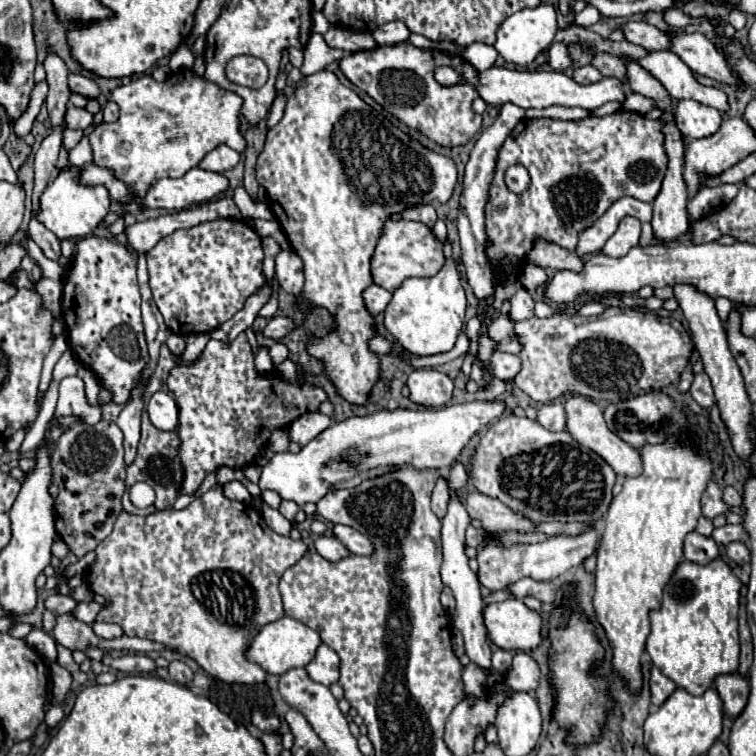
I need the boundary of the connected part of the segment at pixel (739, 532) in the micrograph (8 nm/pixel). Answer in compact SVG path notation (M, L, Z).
M729 523L723 525L723 527L715 527L711 537L719 545L729 545L731 541L741 541L741 543L749 541L749 535L745 533L745 529L741 525L729 525Z

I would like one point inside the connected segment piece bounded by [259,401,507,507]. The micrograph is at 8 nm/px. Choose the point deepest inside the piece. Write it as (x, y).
(345, 454)

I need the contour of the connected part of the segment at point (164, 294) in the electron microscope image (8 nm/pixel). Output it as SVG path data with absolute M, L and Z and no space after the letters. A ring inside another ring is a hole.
M219 219L201 223L191 229L179 229L167 237L163 237L149 253L149 281L153 299L165 317L167 327L177 335L191 335L191 333L209 333L227 319L231 319L245 303L245 299L255 293L263 285L263 249L261 237L251 229L245 221L235 219Z

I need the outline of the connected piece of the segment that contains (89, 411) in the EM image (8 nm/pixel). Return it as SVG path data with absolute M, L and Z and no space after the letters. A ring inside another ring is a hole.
M65 377L59 385L59 401L55 415L75 415L81 417L87 425L95 425L101 419L101 409L87 403L83 381L79 377Z

